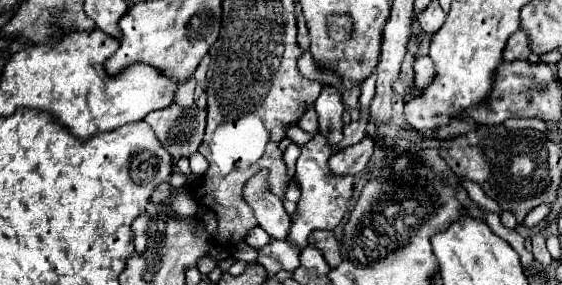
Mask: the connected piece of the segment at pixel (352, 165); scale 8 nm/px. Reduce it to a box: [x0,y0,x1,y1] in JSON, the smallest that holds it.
[329,137,375,175]

